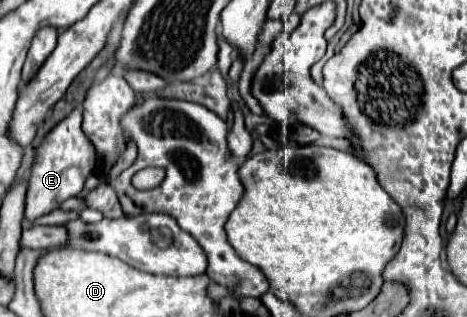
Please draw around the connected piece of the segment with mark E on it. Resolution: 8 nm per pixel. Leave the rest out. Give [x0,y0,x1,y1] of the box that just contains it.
[25,109,95,223]

